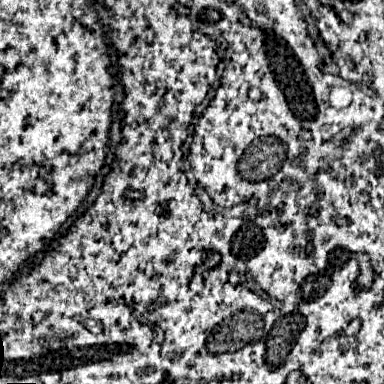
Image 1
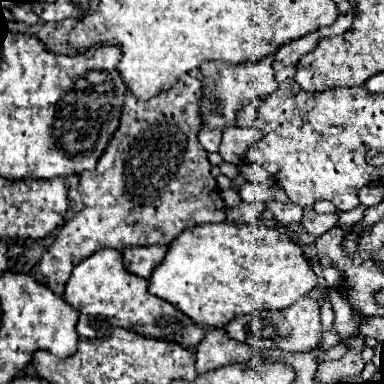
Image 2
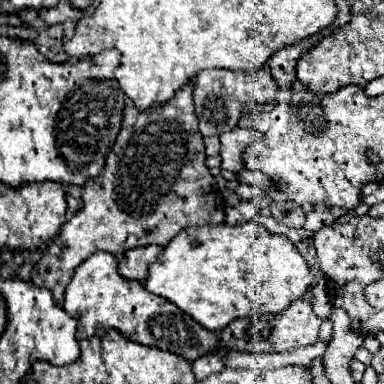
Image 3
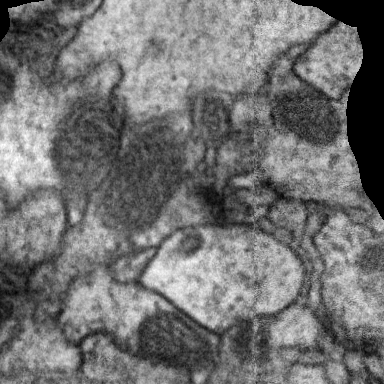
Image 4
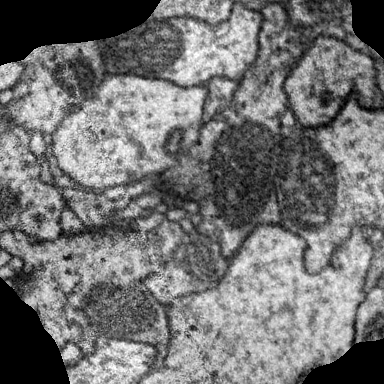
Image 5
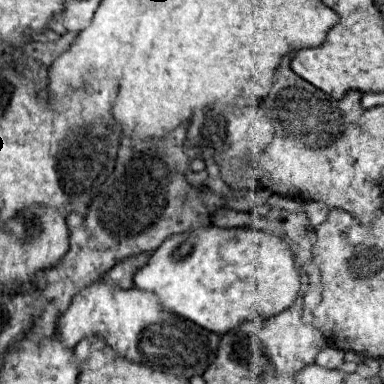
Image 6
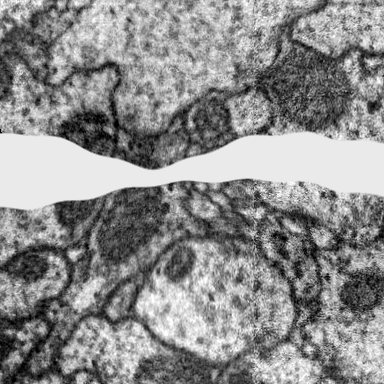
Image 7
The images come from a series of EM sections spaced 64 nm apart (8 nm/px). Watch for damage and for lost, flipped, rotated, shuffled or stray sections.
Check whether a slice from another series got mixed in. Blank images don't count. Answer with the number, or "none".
1

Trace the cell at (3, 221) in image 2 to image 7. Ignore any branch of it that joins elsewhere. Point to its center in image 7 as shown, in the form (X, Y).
(40, 276)

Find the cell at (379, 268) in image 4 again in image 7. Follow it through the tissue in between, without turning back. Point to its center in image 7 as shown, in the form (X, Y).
(362, 335)

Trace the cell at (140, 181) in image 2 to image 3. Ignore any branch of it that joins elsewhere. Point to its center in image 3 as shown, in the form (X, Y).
(155, 183)

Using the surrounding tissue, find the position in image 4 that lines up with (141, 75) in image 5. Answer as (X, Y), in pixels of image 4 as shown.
(189, 320)

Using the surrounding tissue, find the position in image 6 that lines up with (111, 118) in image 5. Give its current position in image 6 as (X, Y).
(234, 293)

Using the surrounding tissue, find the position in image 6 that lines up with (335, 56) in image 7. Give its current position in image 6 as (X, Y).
(335, 94)

